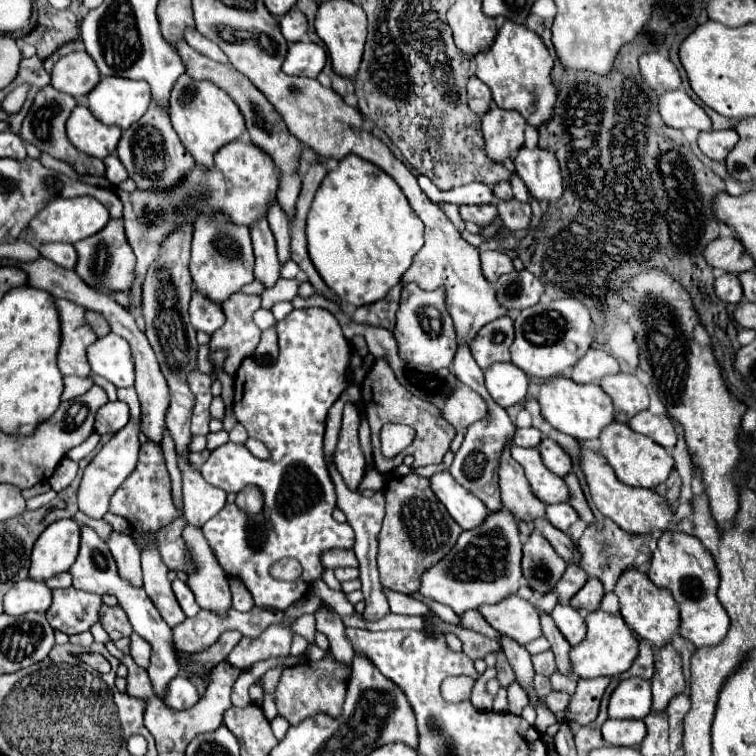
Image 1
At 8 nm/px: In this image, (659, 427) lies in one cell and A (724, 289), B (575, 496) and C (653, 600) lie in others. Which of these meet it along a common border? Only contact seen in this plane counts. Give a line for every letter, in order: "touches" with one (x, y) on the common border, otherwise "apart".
A: apart
B: apart
C: apart

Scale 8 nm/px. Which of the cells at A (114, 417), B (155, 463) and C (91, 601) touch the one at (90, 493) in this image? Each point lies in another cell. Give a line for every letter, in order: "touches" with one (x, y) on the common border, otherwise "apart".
A: touches (123, 426)
B: touches (124, 479)
C: apart

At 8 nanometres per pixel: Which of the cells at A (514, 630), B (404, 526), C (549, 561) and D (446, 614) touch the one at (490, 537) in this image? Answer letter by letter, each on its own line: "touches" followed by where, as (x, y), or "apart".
A: touches (506, 598)
B: touches (438, 562)
C: touches (521, 563)
D: touches (439, 602)

